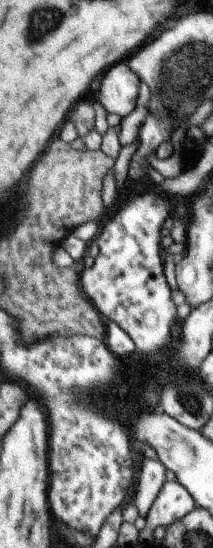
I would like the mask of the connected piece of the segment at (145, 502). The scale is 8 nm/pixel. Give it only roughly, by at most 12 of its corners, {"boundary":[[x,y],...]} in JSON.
{"boundary":[[145,457],[132,503],[145,519],[166,482],[161,462]]}

